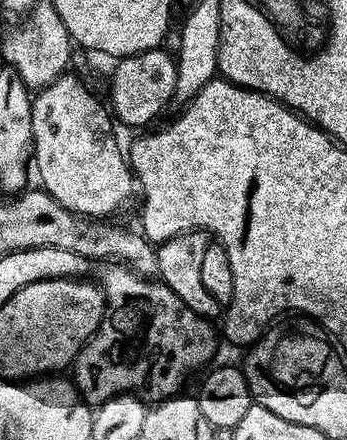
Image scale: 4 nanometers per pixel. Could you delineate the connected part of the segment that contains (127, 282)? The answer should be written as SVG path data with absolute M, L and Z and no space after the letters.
M105 262L98 268L101 269L96 279L103 293L105 314L101 318L101 327L85 341L71 365L71 379L81 399L96 406L113 396L126 394L140 394L149 402L178 395L185 376L203 367L217 352L217 336L209 325L210 321L188 308L160 279L140 276L116 262Z

